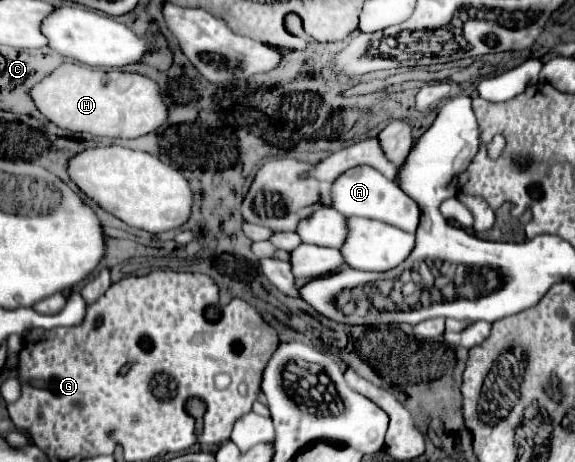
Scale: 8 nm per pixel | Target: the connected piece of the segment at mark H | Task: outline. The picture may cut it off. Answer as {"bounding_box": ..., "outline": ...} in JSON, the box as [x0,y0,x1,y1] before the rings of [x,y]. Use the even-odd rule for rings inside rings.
{"bounding_box":[31,63,167,139],"outline":[[[63,63],[61,69],[37,81],[31,87],[31,99],[57,127],[97,137],[135,139],[155,131],[167,119],[167,109],[155,81],[137,73],[89,69],[81,63]]]}

